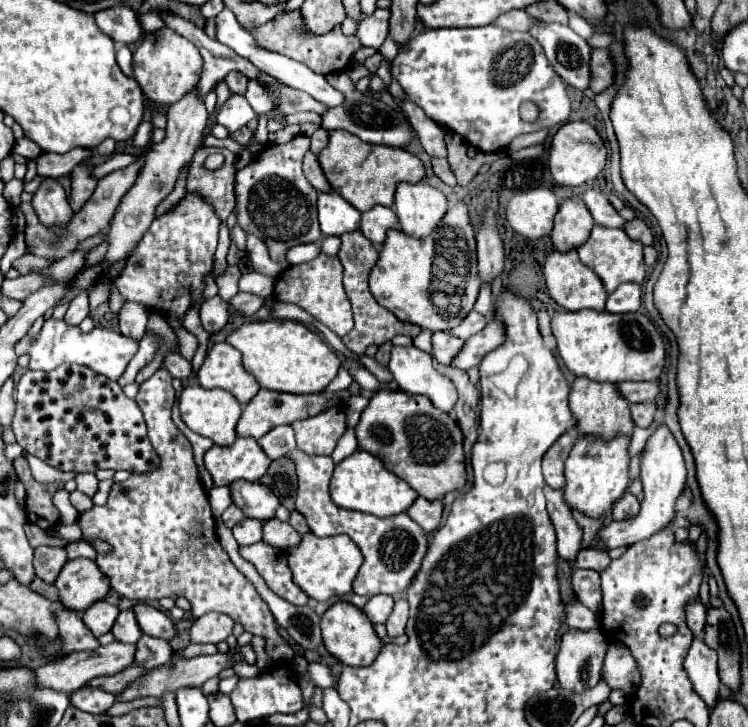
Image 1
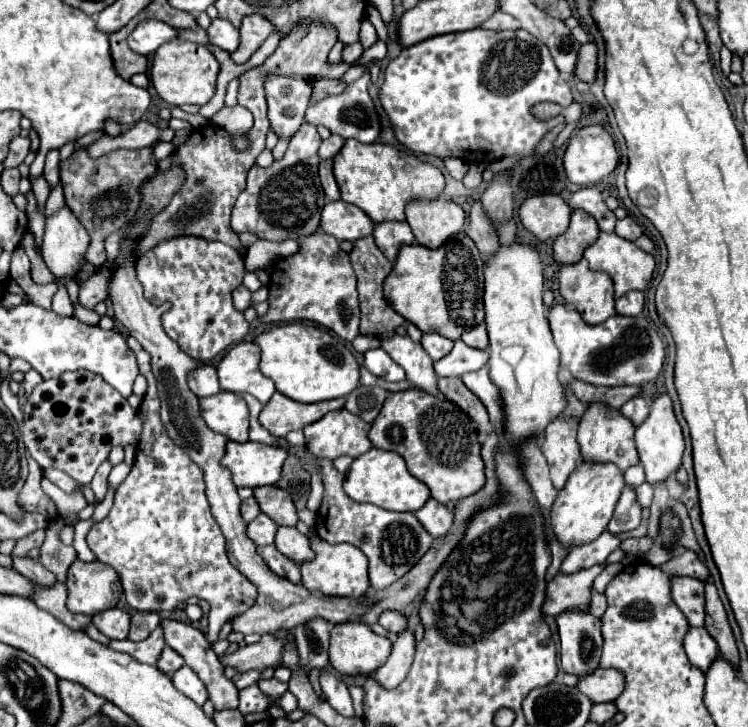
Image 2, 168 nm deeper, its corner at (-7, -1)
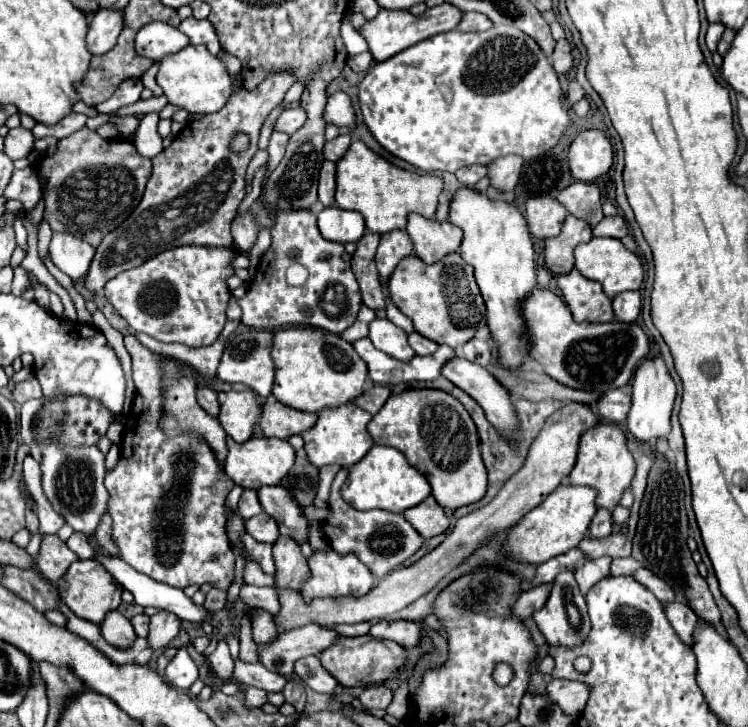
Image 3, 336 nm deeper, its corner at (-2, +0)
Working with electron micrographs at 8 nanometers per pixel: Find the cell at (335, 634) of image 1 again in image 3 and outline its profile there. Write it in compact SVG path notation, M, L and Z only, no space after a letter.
M372 635L338 637L328 649L320 653L320 661L336 677L336 681L346 687L356 687L356 685L366 685L366 683L374 685L378 681L394 679L398 675L398 669L406 661L406 651L394 641L372 639Z

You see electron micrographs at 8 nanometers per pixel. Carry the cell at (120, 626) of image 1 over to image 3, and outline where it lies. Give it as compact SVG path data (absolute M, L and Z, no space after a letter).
M142 613L132 617L132 627L138 637L146 638L149 632L149 616Z

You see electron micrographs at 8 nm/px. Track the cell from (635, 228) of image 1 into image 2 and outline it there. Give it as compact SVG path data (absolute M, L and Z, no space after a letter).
M627 216L627 218L623 218L623 220L617 220L617 226L615 226L615 234L617 236L621 236L621 238L625 238L625 240L637 240L643 232L641 232L641 228Z

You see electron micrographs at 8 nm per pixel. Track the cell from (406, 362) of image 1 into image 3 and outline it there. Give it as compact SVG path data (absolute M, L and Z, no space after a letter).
M374 319L370 323L368 337L376 349L384 351L386 355L390 355L394 359L408 363L414 357L414 351L408 345L408 335L404 331L400 331L400 327L396 327L388 319Z

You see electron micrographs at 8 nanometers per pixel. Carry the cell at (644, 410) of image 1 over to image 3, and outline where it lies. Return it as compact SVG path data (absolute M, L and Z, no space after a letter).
M616 389L616 391L606 391L598 399L598 413L604 421L622 425L628 417L628 411L632 407L632 397L628 391Z

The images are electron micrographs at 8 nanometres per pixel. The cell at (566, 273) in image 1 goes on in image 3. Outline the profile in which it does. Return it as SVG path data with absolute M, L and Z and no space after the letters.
M572 269L570 273L558 277L558 287L574 315L574 321L614 321L612 303L598 281L590 281L582 277L578 269Z

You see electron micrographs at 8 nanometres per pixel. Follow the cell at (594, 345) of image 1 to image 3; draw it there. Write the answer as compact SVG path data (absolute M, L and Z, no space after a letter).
M548 289L532 291L532 295L524 301L522 311L524 311L524 317L526 317L528 333L532 337L530 357L540 363L540 367L544 369L546 375L550 375L552 379L556 379L556 381L560 381L568 387L594 391L594 393L604 393L604 391L612 391L616 387L624 387L632 381L634 371L638 369L638 365L650 355L650 339L638 323L620 323L620 321L612 321L612 323L576 323L572 319L572 313L570 313L568 305Z

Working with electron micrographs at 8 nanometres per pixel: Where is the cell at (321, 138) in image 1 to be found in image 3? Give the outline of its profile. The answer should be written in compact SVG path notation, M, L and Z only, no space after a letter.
M342 133L342 135L338 135L336 139L332 139L332 141L326 141L326 145L324 145L324 159L328 159L328 161L338 161L346 151L348 151L348 147L350 147L350 135L348 133Z

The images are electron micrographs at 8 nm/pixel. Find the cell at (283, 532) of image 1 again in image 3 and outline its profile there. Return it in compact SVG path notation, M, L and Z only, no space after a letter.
M280 535L274 543L274 559L276 559L276 583L280 587L300 589L300 583L308 579L308 563L300 551L300 545L292 537Z

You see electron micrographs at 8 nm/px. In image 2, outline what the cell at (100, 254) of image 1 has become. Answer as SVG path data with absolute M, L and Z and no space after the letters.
M79 148L61 164L61 184L67 208L77 214L81 224L91 236L87 250L87 262L101 266L107 258L103 242L117 228L127 226L141 206L141 184L153 178L157 172L157 160L153 158L153 148L141 150L115 150L101 158L91 158L87 148Z

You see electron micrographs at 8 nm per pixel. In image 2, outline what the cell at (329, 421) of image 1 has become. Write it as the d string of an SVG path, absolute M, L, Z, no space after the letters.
M347 408L333 410L325 414L321 420L303 428L305 446L317 458L335 460L339 456L357 458L371 450L371 442L367 438L371 424L351 414Z

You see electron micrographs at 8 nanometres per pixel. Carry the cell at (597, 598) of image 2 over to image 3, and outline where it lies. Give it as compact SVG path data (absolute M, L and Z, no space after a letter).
M598 557L598 559L590 559L590 561L582 563L574 571L574 577L576 577L576 581L578 581L580 591L582 591L584 597L588 595L586 591L590 591L596 585L596 581L604 579L606 575L610 575L610 563L612 563L610 557Z

